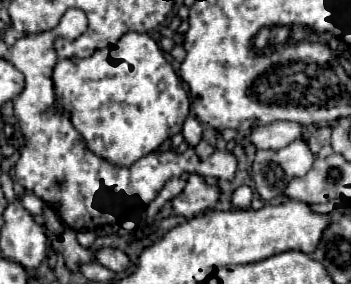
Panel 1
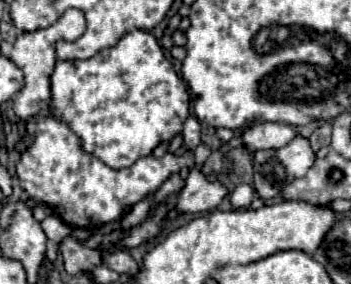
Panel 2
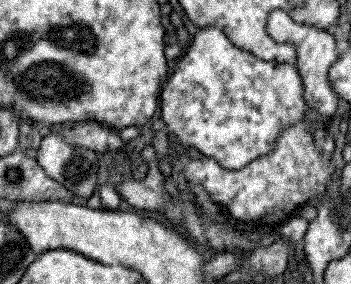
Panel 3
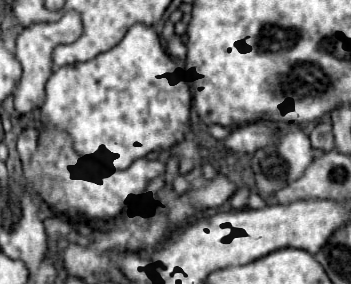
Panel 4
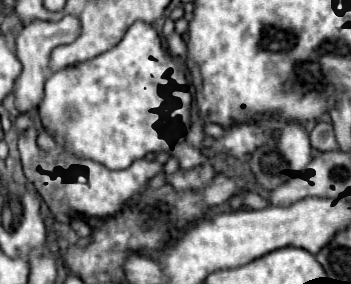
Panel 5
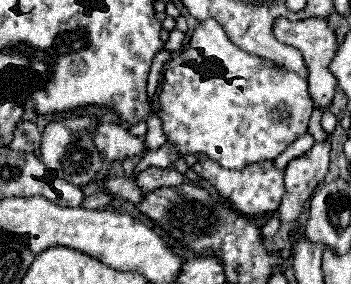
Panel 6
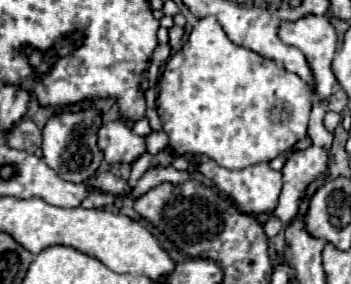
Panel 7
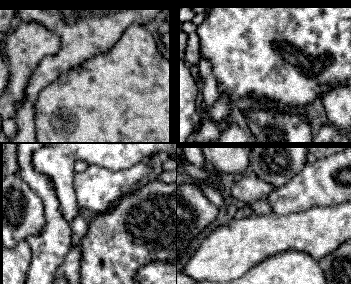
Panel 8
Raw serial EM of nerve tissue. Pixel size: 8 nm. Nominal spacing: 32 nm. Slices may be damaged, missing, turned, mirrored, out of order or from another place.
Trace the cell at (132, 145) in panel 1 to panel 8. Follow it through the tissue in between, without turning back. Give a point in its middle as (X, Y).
(127, 107)

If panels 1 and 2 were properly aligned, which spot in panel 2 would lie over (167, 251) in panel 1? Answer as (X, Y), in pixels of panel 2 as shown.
(167, 251)

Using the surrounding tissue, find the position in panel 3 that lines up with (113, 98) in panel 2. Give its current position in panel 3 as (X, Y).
(237, 98)

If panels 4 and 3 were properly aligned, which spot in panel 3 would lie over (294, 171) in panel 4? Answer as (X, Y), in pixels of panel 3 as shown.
(56, 171)

